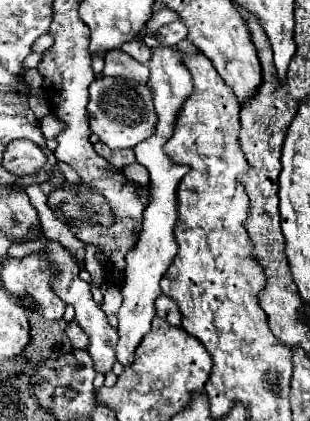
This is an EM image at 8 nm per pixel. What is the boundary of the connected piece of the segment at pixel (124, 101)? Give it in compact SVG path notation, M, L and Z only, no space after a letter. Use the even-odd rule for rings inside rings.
M102 76L90 84L90 130L112 150L134 148L138 142L146 140L156 126L154 102L148 84L130 82L128 78Z

